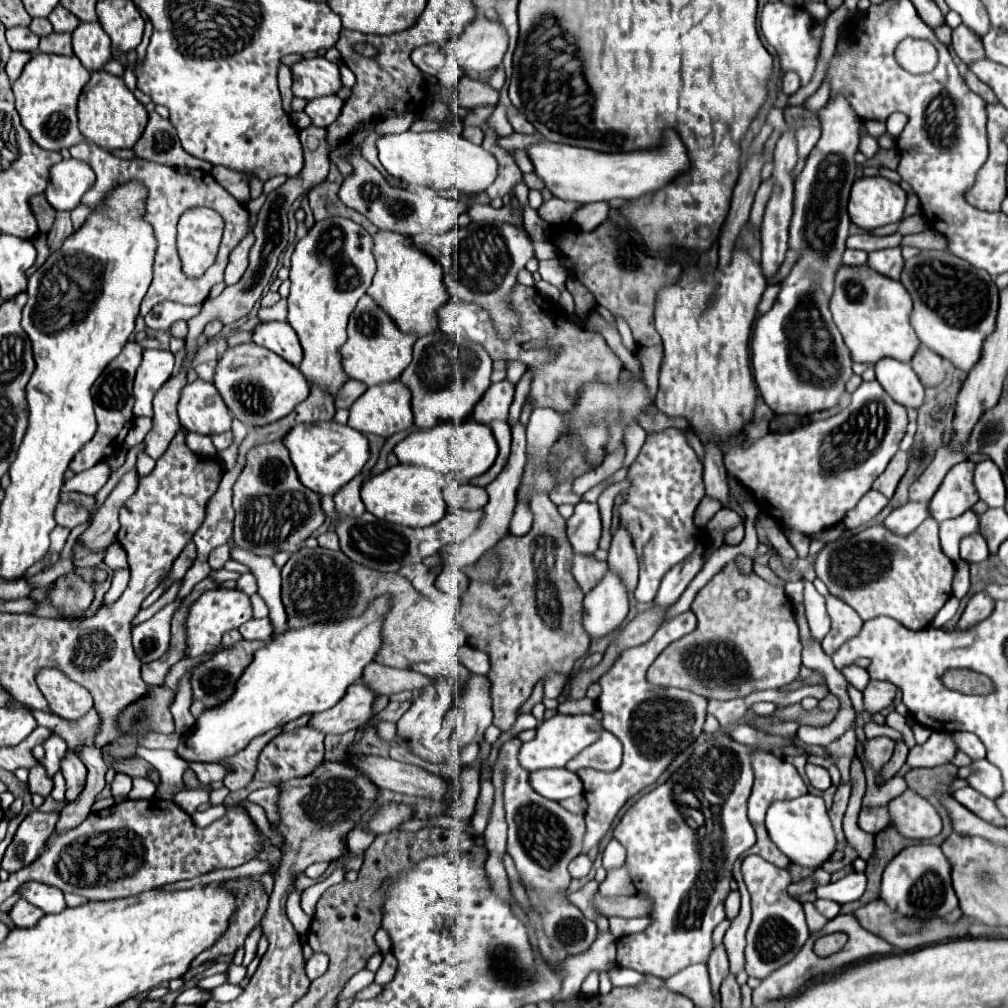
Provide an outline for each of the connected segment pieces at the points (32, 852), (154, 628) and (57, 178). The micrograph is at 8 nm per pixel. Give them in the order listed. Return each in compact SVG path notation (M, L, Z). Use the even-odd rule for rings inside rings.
M34 809L20 823L14 835L14 841L8 845L4 859L2 859L2 869L6 869L8 873L14 873L22 869L24 865L32 863L40 855L46 839L56 829L58 819L60 819L60 811L44 813L40 809Z
M176 599L176 601L168 603L154 617L150 617L148 621L144 621L132 629L134 649L136 649L136 655L142 659L142 663L156 661L166 653L166 649L170 645L170 621L172 621L174 613L182 607L182 603L184 603L184 599Z
M64 159L50 169L50 181L44 191L56 211L72 211L80 205L82 195L94 185L96 175L80 159Z

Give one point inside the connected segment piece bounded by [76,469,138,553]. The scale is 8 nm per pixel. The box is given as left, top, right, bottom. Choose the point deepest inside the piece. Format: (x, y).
(101, 533)

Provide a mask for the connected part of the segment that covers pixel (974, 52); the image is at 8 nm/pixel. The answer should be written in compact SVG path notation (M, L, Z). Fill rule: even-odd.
M958 25L952 31L952 47L956 51L956 55L968 65L980 57L984 57L984 49L982 49L982 39L978 39L978 35L966 27L966 25Z

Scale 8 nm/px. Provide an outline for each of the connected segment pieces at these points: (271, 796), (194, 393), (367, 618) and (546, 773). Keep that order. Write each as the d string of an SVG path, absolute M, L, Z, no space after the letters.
M270 785L270 787L262 787L262 789L258 789L258 791L252 791L248 796L250 801L254 801L254 803L258 803L258 805L262 805L262 807L266 809L270 823L274 823L274 821L278 819L278 813L276 813L278 791L280 791L280 789L278 789L276 785Z
M196 379L182 389L178 403L180 425L200 435L216 435L230 431L230 411L224 405L214 383Z
M378 597L358 619L290 629L284 637L276 637L276 641L258 649L252 663L236 681L230 699L212 709L204 709L194 729L182 735L176 749L178 757L186 763L218 763L226 757L234 757L254 737L274 727L334 707L344 697L348 685L362 677L362 669L380 649L380 627L388 607L390 599Z
M540 769L530 775L530 781L536 793L552 801L562 801L582 793L580 777L568 769Z

